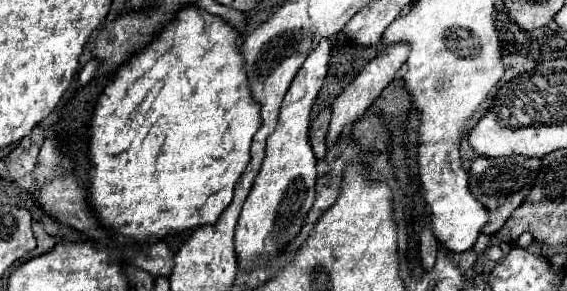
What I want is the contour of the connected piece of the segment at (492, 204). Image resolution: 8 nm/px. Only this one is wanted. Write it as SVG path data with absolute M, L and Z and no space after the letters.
M475 157L469 169L471 191L491 213L491 219L483 227L483 233L495 235L505 225L505 221L513 215L513 211L525 201L525 197L533 189L533 181L537 179L539 167L539 157Z

